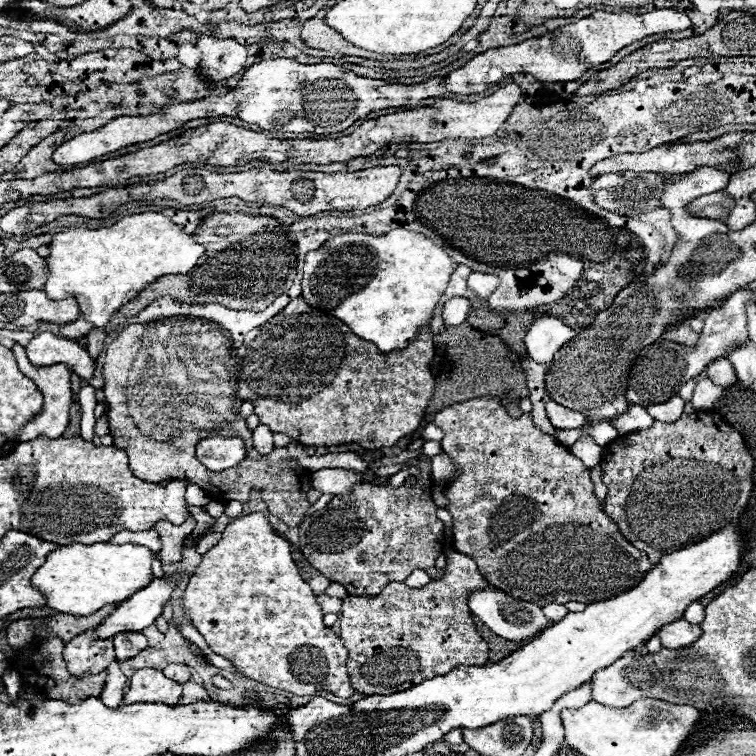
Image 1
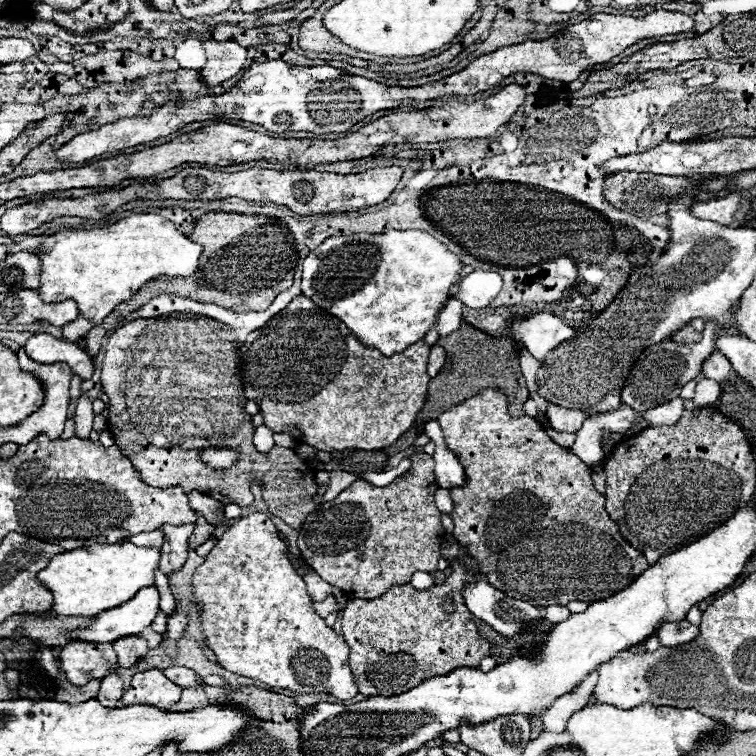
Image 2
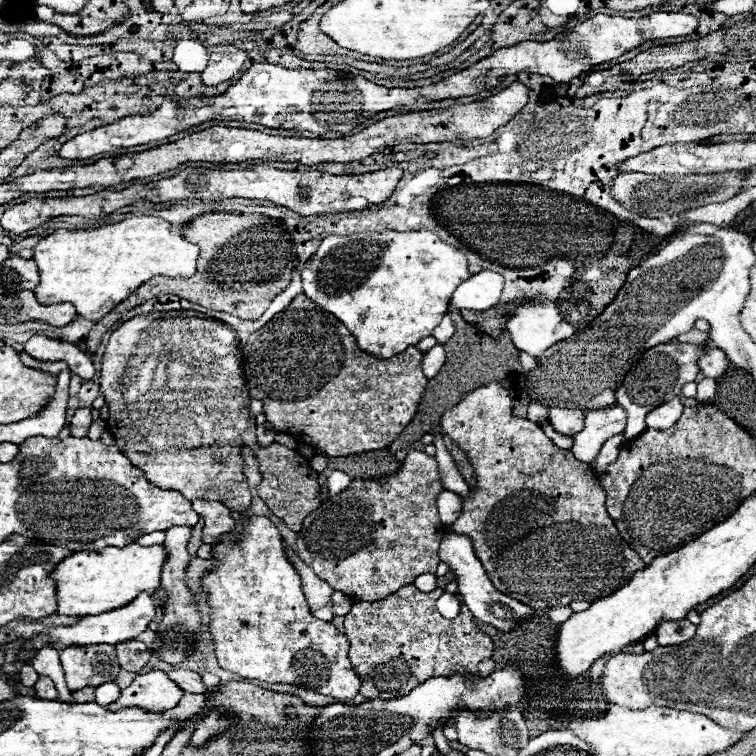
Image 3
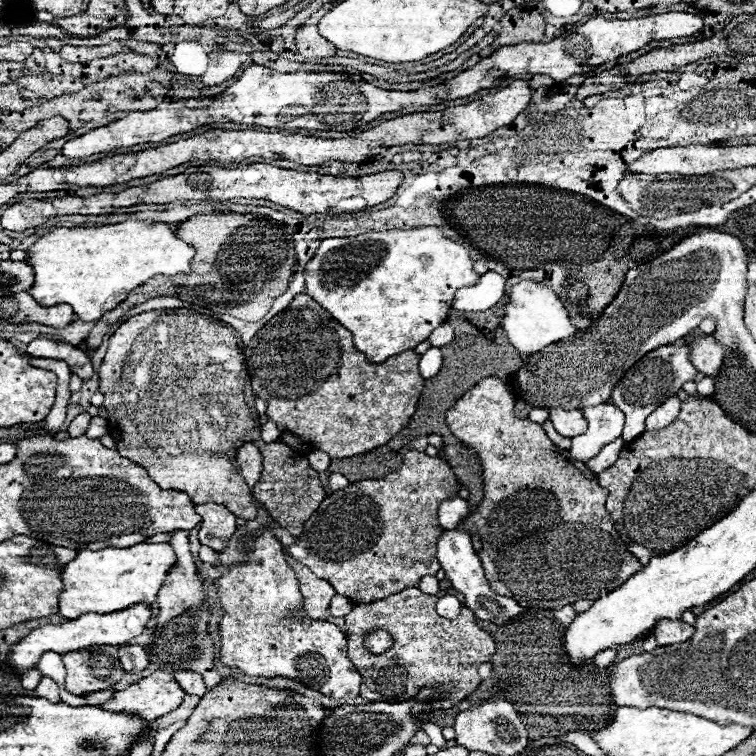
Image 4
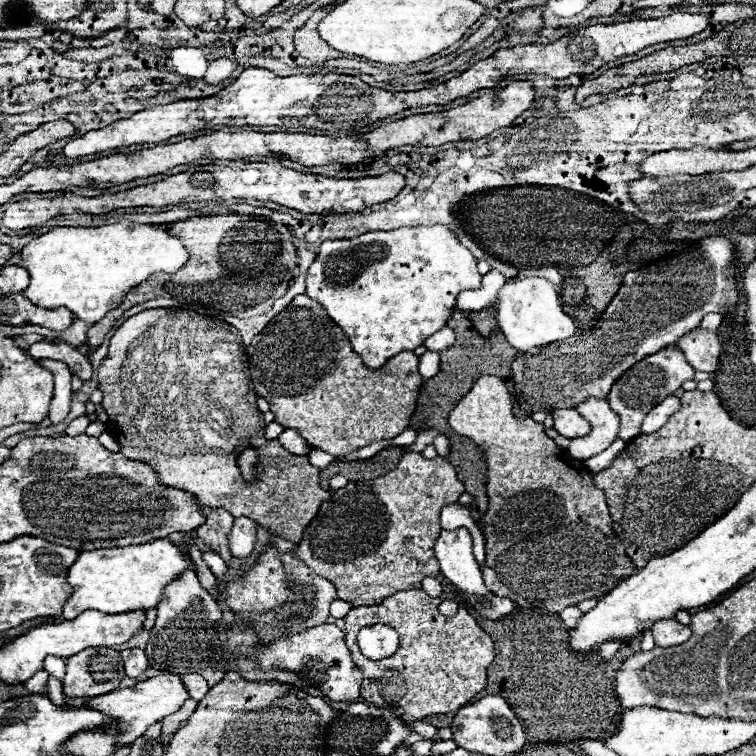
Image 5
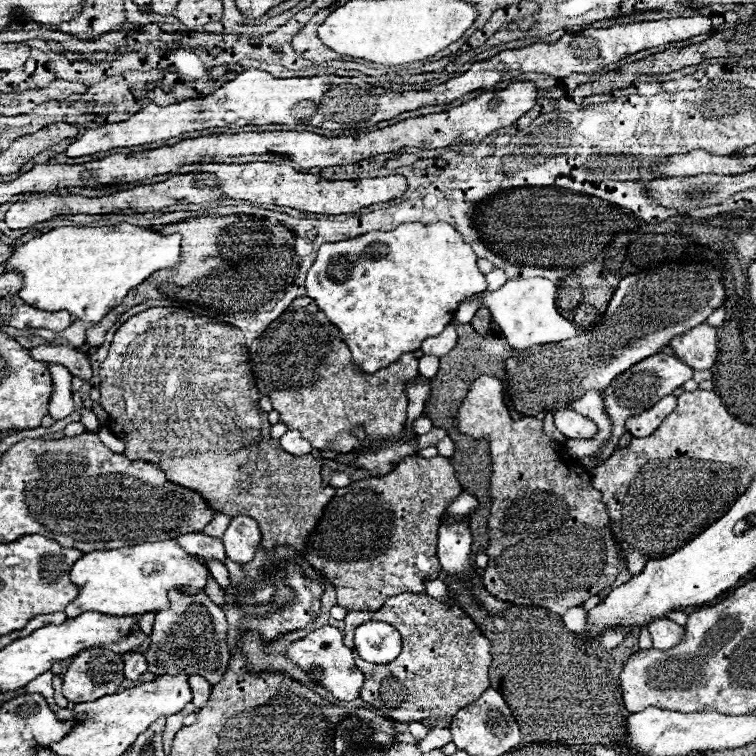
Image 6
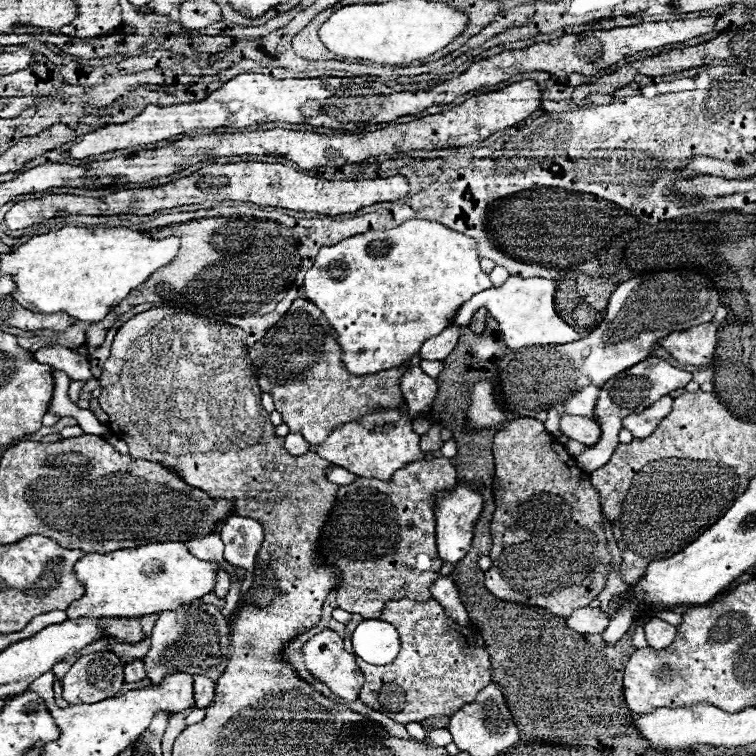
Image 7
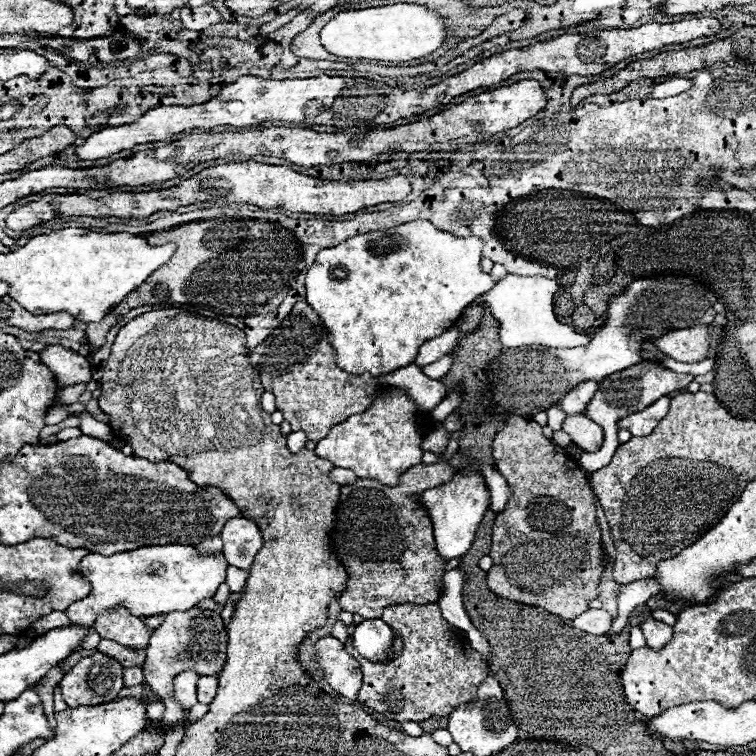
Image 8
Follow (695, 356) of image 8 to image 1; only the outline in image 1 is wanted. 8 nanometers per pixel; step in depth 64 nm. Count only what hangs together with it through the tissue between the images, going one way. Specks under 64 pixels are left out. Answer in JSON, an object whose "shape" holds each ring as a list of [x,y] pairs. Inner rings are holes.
{"shape":[[[720,358],[720,360],[712,362],[712,364],[706,368],[706,372],[708,372],[708,378],[710,378],[714,384],[722,386],[722,388],[732,386],[734,382],[738,382],[736,372],[734,372],[732,364],[728,362],[728,358]]]}

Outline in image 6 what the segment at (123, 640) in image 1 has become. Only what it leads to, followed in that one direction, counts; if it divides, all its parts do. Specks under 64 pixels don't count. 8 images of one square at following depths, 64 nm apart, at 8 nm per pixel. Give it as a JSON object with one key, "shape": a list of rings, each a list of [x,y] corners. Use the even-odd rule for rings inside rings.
{"shape":[[[126,652],[124,654],[124,676],[128,680],[138,680],[148,670],[146,658],[140,652]]]}

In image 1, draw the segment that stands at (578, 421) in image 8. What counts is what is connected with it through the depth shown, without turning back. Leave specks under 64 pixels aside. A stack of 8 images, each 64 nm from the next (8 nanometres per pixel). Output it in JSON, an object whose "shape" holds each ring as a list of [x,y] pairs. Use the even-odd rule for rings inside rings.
{"shape":[[[548,400],[546,402],[546,412],[550,422],[558,428],[558,430],[572,430],[572,428],[580,428],[586,422],[586,416],[568,408],[562,408],[558,402]]]}

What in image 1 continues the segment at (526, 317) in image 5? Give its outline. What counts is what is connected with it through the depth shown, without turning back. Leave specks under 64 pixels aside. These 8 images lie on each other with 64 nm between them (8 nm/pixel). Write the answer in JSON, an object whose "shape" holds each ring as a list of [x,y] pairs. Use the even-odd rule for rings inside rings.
{"shape":[[[542,316],[530,326],[524,342],[526,342],[528,356],[534,362],[550,364],[554,360],[554,354],[574,336],[576,336],[576,332],[572,328],[568,328],[560,318]]]}

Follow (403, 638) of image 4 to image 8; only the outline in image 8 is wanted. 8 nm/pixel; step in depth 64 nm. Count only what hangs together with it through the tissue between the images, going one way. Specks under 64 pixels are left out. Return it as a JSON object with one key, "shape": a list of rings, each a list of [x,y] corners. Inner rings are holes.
{"shape":[[[392,604],[384,608],[382,620],[402,636],[402,652],[392,664],[372,664],[366,662],[352,644],[352,634],[362,616],[354,614],[352,626],[348,626],[349,640],[345,644],[346,652],[360,662],[364,672],[364,684],[360,688],[358,700],[384,714],[396,722],[422,722],[430,716],[448,716],[460,704],[474,700],[478,686],[488,676],[486,662],[476,650],[466,642],[466,634],[450,626],[436,604]]]}

